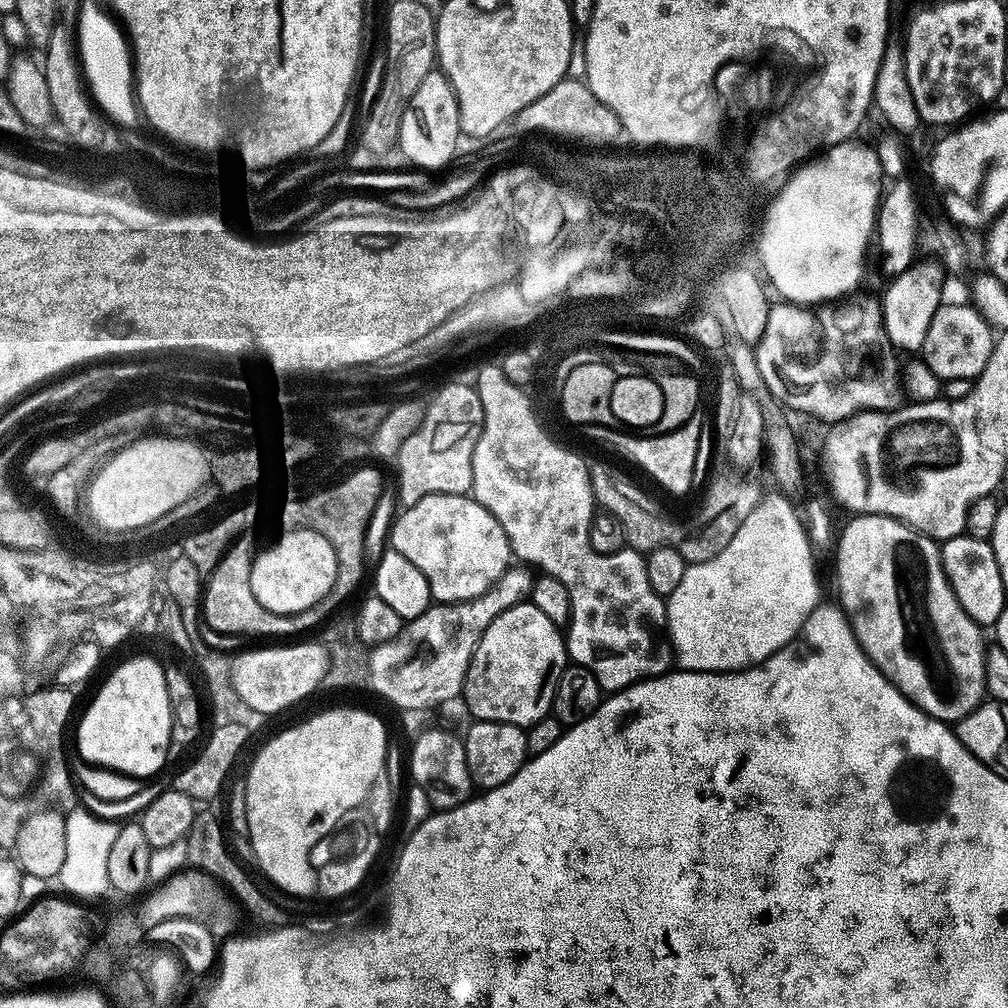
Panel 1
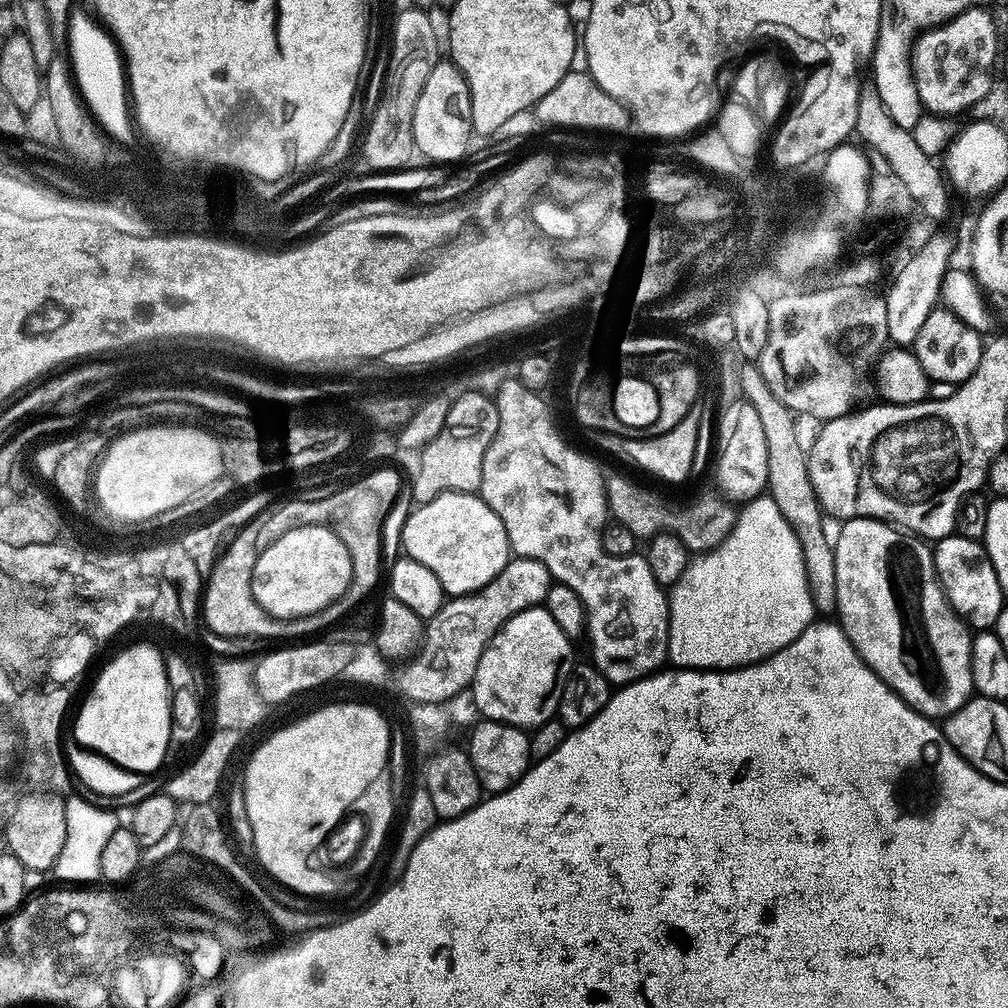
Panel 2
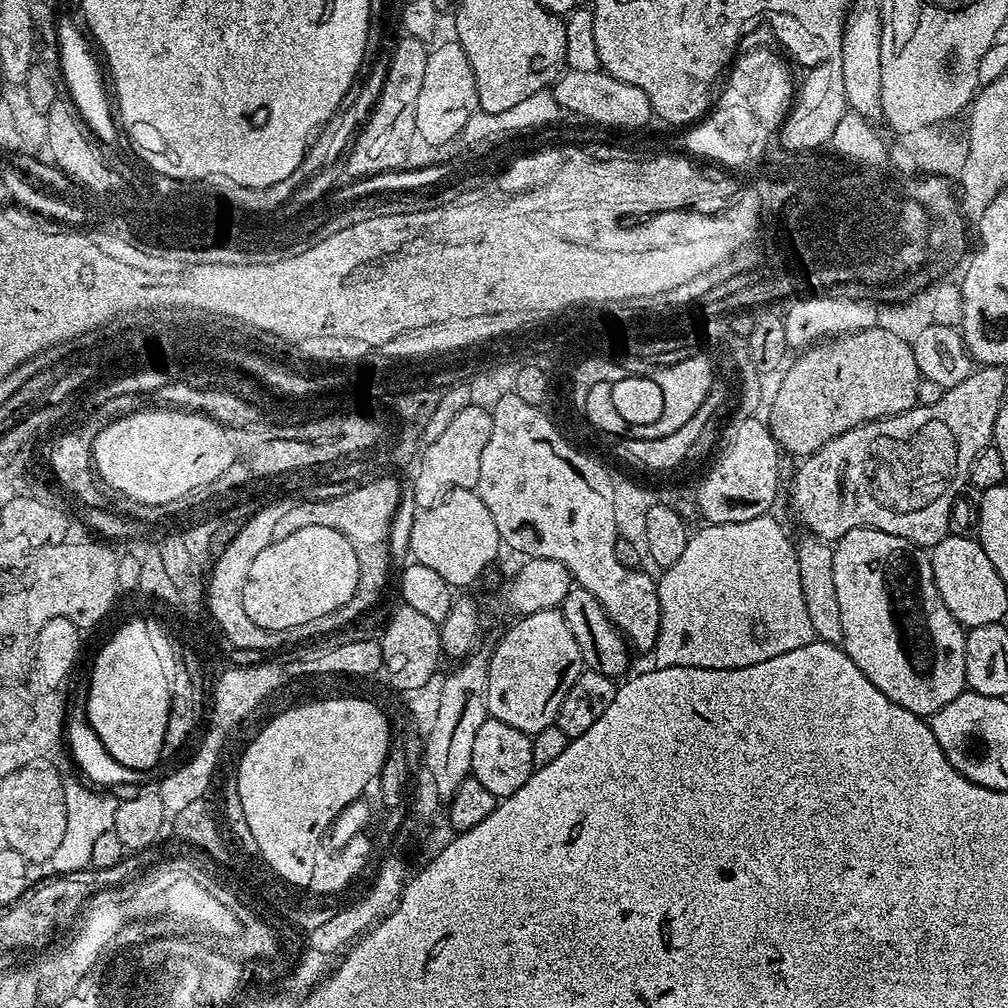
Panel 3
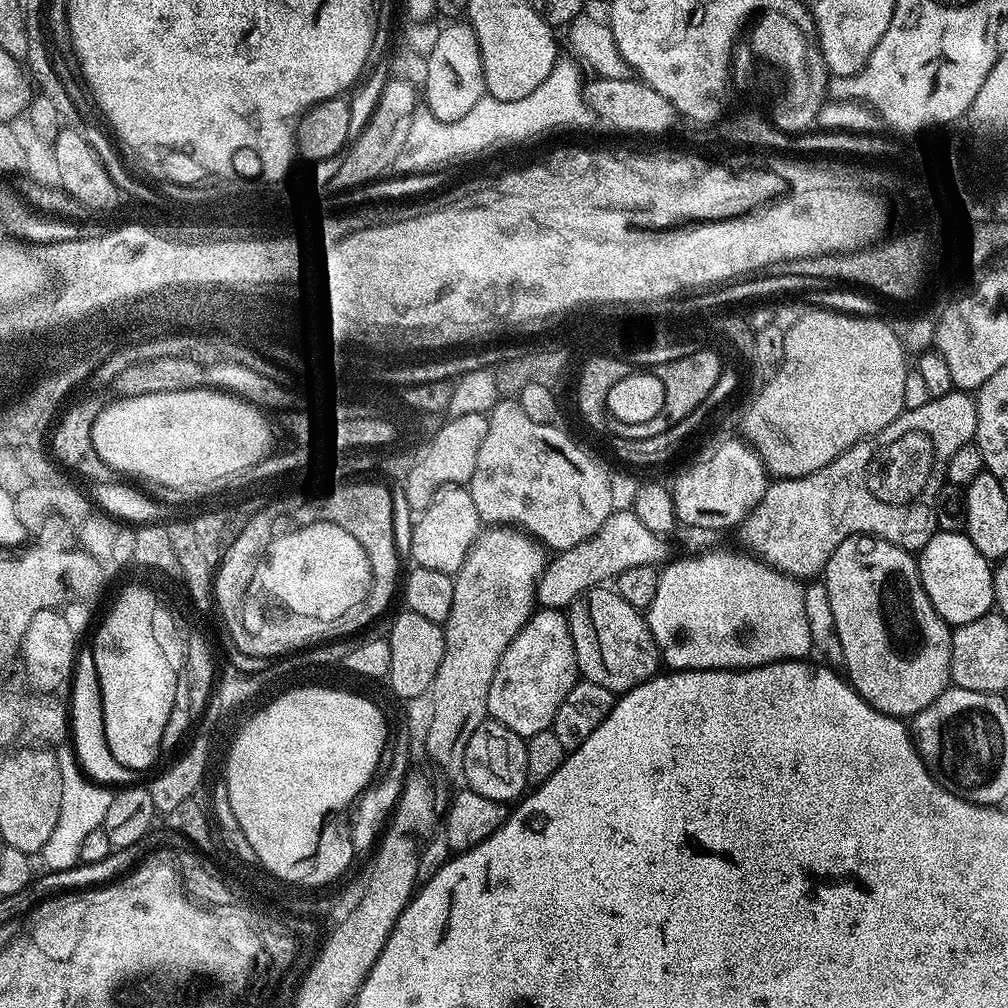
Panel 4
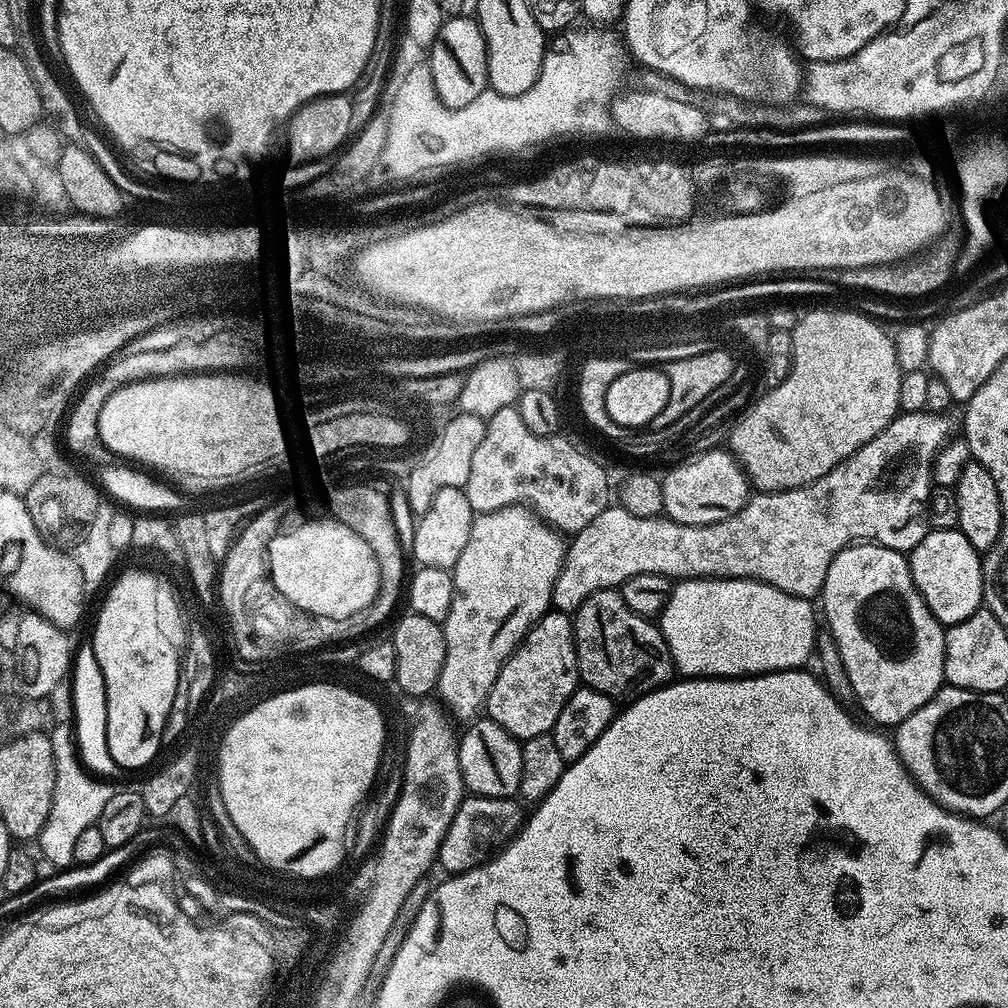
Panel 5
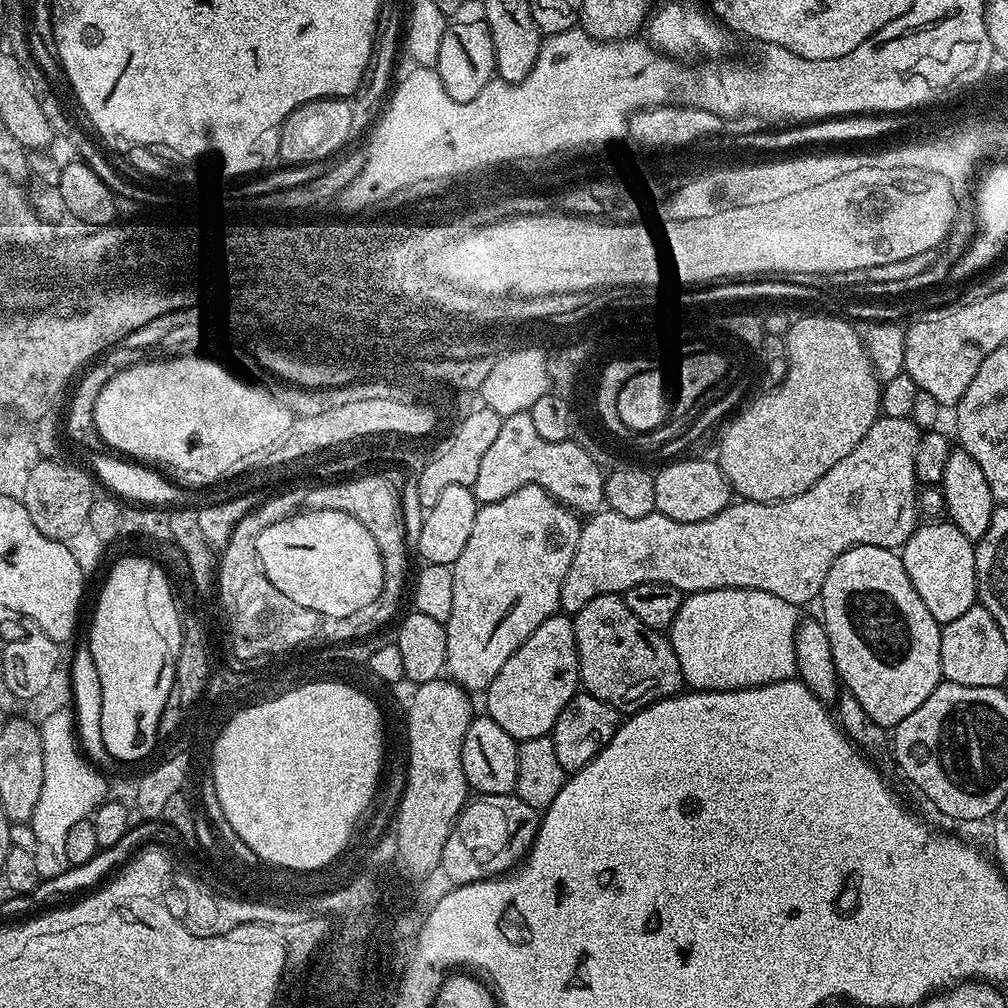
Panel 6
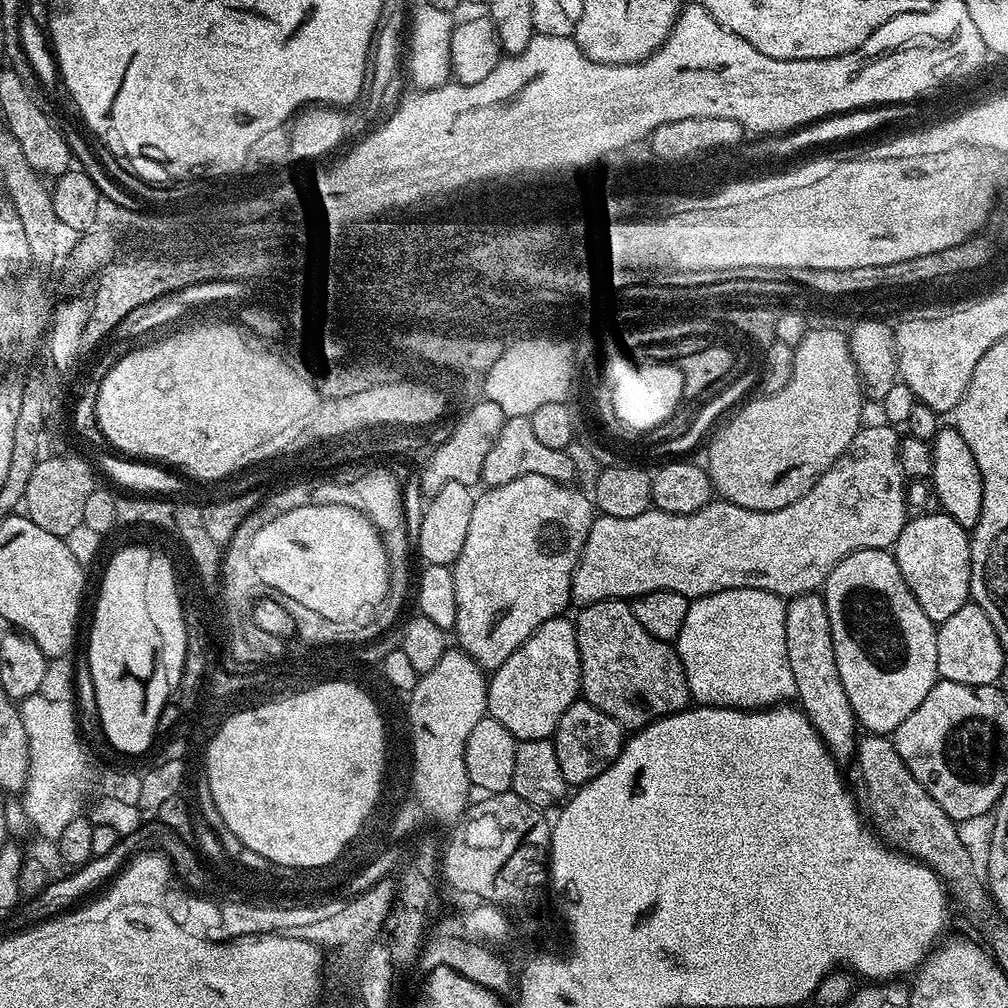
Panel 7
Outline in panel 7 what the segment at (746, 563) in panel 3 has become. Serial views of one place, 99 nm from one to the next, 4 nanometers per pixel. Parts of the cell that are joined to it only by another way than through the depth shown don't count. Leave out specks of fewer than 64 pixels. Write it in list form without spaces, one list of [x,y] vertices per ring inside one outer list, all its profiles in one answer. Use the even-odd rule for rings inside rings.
[[[731,588],[709,596],[697,596],[686,610],[686,622],[674,647],[686,674],[689,697],[709,708],[759,710],[791,701],[796,694],[790,658],[786,654],[785,601],[773,592],[757,588]]]

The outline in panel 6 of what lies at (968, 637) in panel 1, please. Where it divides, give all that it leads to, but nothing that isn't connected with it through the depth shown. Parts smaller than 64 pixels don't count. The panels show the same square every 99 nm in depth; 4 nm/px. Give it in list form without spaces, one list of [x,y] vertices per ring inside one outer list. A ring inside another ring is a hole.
[[[860,544],[842,553],[830,566],[818,597],[824,613],[824,629],[830,638],[834,666],[841,685],[862,702],[862,710],[885,730],[895,729],[902,718],[910,718],[926,698],[940,685],[940,630],[942,625],[926,610],[926,602],[918,598],[906,566],[893,549]]]

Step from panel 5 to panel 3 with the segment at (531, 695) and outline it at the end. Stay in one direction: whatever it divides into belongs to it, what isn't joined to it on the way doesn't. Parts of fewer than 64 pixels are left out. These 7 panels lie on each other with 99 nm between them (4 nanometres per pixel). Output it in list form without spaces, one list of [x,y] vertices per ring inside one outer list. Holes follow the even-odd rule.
[[[551,608],[517,621],[488,656],[488,714],[514,730],[535,734],[556,723],[562,698],[585,671],[584,659],[563,611]]]

